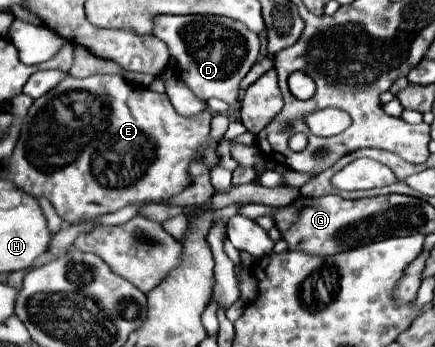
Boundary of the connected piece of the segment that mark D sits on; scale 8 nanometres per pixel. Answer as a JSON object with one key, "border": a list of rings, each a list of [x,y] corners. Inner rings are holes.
{"border":[[[174,16],[154,18],[154,36],[168,44],[170,54],[178,60],[180,78],[200,100],[220,98],[228,104],[238,100],[240,82],[258,60],[260,40],[242,22],[224,16]]]}

